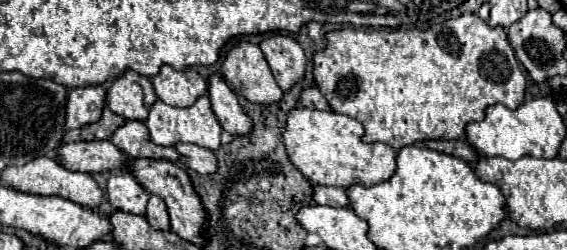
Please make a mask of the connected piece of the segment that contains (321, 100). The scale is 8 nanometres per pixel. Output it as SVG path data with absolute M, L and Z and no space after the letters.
M307 87L307 89L303 89L303 91L301 91L301 99L299 99L299 103L301 103L303 107L309 107L309 109L331 111L327 99L321 95L321 91L317 91L317 87Z

